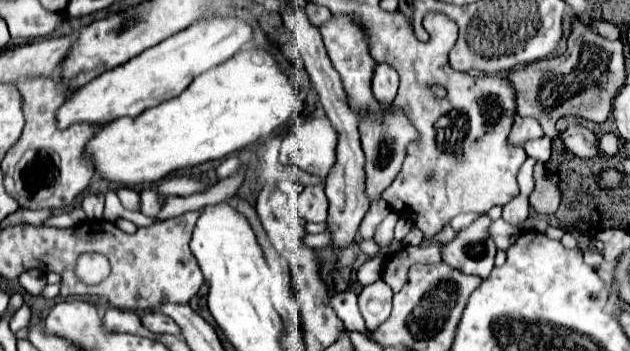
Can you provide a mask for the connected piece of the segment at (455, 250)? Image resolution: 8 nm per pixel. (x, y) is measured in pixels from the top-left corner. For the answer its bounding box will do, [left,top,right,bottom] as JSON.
[441,214,497,278]

